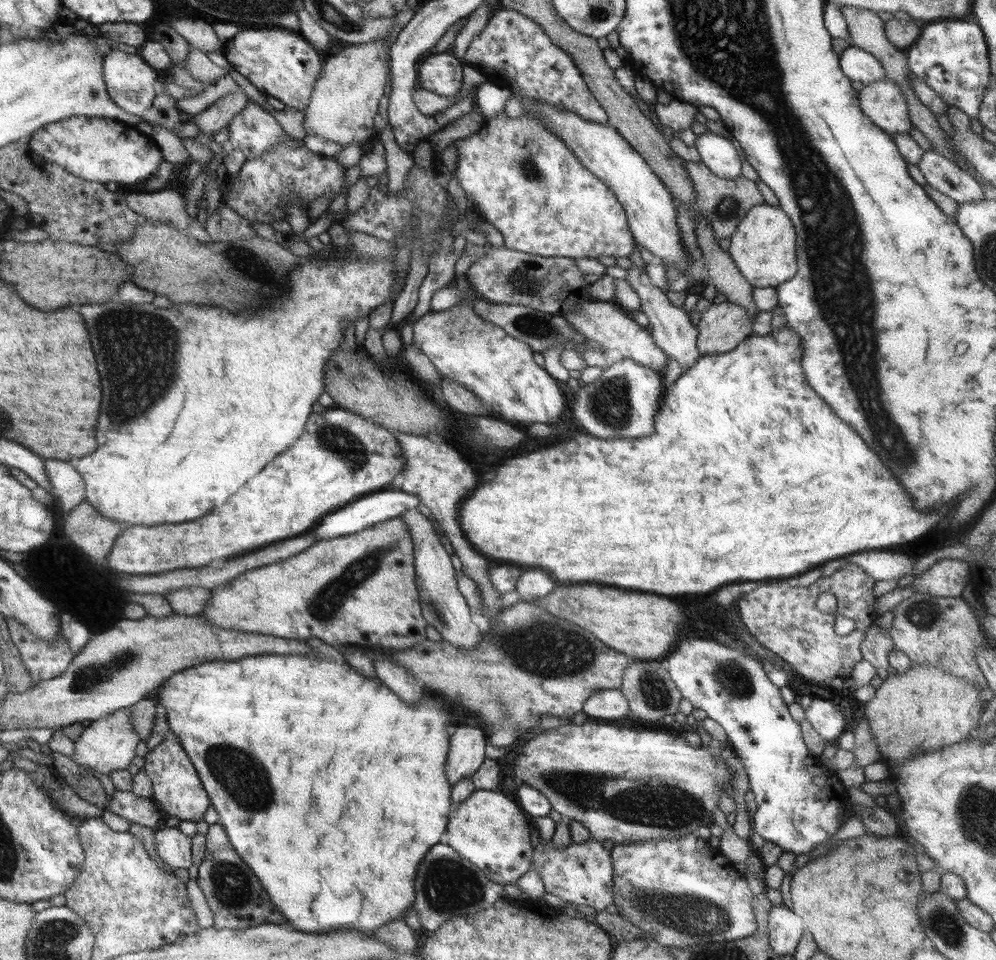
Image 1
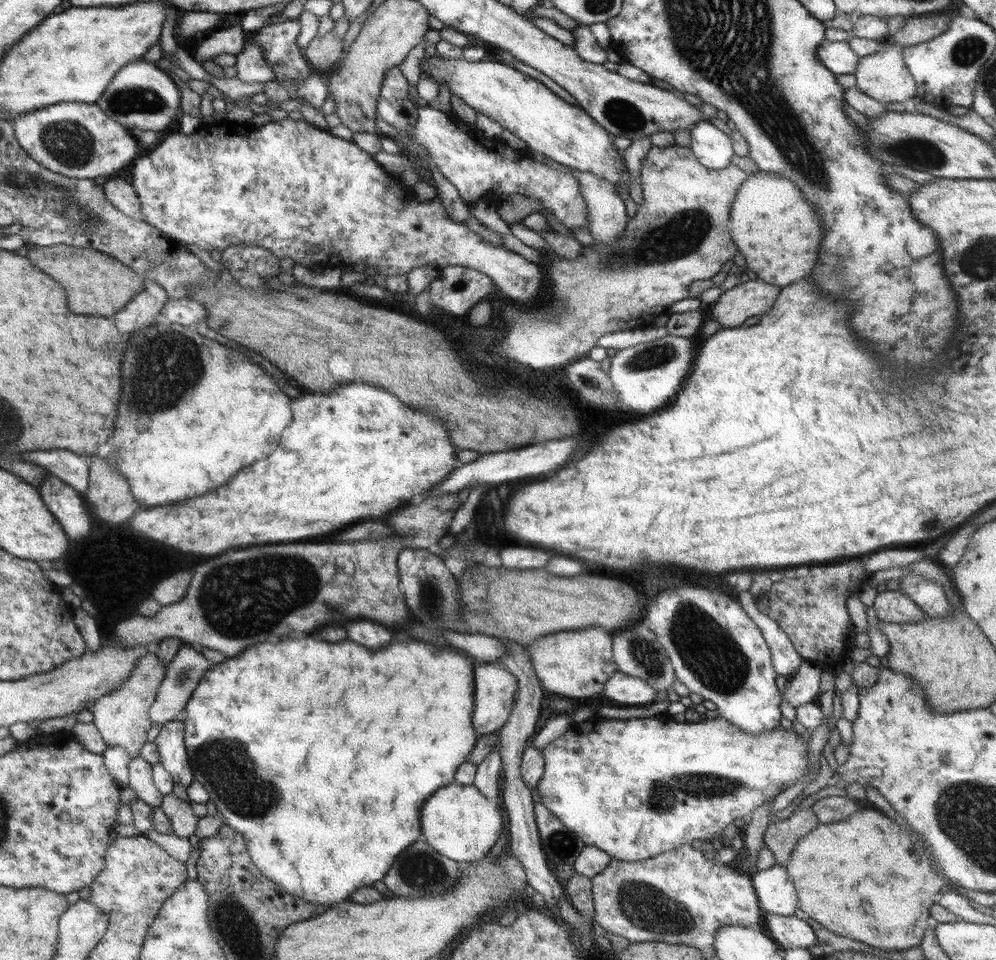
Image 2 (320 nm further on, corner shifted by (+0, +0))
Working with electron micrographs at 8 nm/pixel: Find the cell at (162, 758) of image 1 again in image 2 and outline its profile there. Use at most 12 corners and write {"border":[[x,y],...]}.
{"border":[[185,723],[161,725],[160,764],[185,788],[194,781]]}

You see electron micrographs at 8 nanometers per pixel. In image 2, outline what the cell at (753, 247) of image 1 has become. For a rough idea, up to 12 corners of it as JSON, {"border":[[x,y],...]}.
{"border":[[749,174],[729,229],[758,278],[810,276],[816,208],[789,178]]}

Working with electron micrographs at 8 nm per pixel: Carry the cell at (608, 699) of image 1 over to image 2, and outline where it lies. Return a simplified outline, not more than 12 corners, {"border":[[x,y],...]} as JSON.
{"border":[[616,671],[602,692],[615,706],[654,704],[657,690]]}

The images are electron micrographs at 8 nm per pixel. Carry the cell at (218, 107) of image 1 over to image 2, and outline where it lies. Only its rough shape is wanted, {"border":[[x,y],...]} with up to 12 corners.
{"border":[[245,43],[236,55],[242,82],[275,80],[262,47]]}

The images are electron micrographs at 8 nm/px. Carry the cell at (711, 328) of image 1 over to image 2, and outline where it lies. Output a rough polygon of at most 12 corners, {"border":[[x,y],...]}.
{"border":[[749,278],[720,295],[710,310],[721,328],[765,315],[781,287]]}

